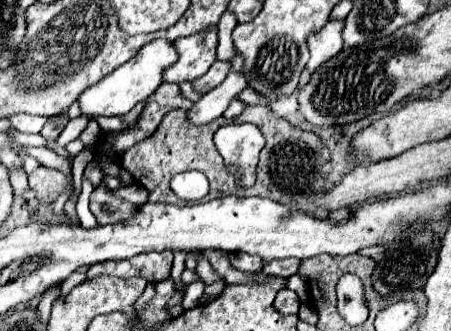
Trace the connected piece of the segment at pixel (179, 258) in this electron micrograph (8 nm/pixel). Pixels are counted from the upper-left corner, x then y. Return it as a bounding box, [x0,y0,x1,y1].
[166,250,195,308]

